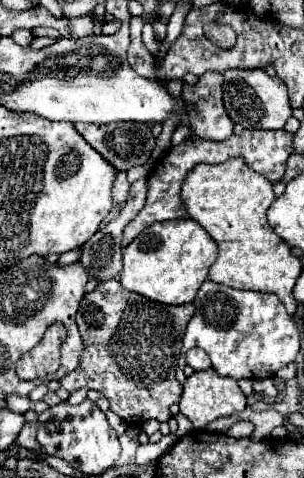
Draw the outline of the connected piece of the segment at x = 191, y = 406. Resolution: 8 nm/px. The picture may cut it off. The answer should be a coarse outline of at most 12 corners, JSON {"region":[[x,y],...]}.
{"region":[[214,368],[184,382],[180,412],[206,428],[246,408],[236,380]]}

